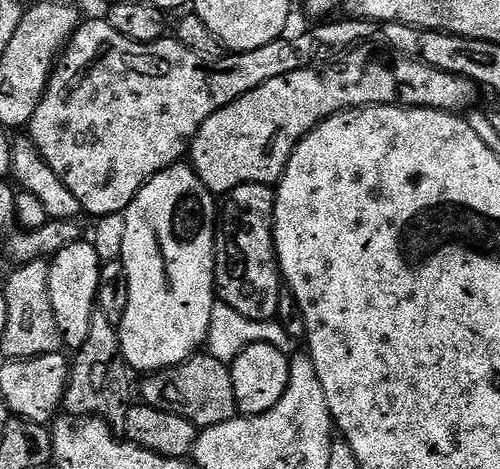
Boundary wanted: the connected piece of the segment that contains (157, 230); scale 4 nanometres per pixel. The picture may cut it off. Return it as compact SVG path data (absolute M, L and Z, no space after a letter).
M184 162L176 163L174 167L163 169L155 177L151 177L139 189L139 193L131 201L131 205L123 212L127 221L127 237L123 237L123 253L120 262L127 273L127 285L129 286L129 300L127 301L127 313L123 317L119 334L121 337L121 352L126 363L134 372L156 373L166 371L169 367L180 367L187 360L193 358L206 346L209 337L209 326L211 325L211 309L215 302L215 272L217 269L217 220L219 218L218 200L199 181L199 177L193 171L192 166Z

